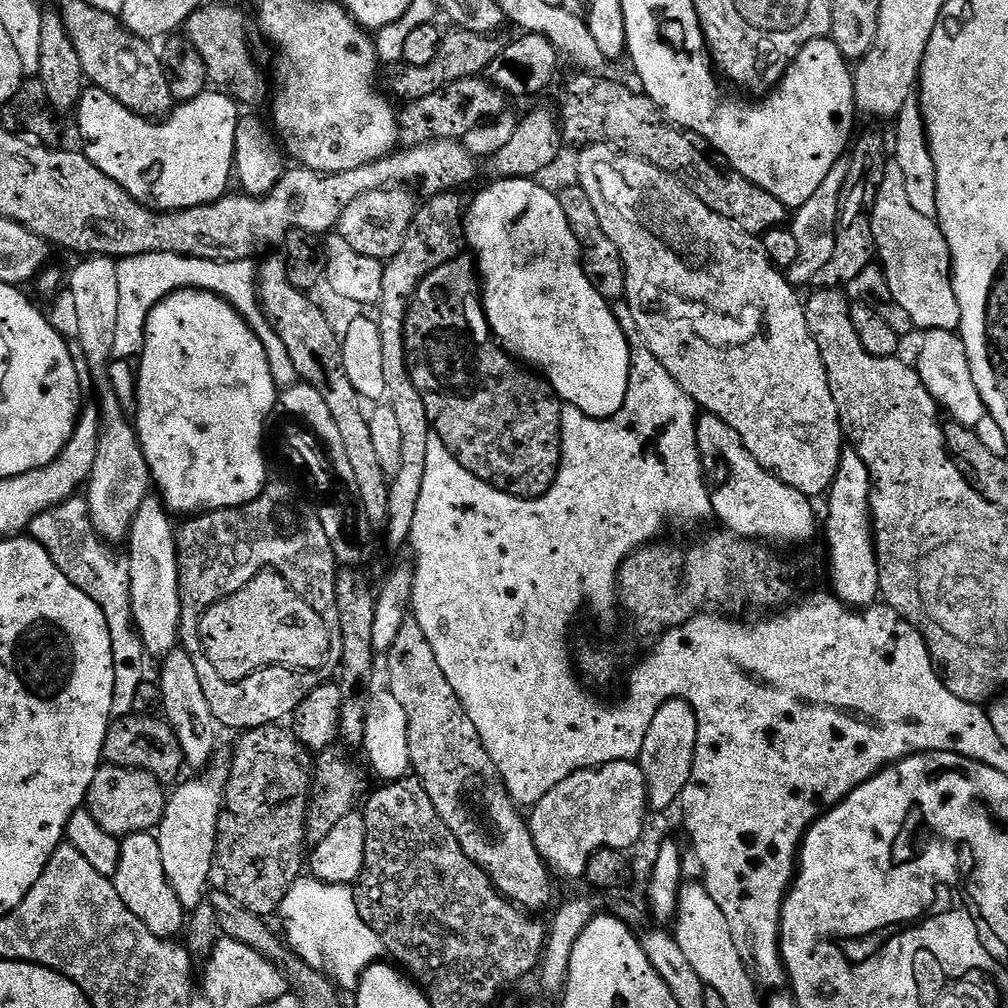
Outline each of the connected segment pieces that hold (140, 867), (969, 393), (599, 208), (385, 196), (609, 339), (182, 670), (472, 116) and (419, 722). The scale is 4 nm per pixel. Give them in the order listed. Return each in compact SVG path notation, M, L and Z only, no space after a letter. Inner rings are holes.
M139 832L120 840L120 857L114 883L118 898L126 902L130 914L137 916L146 930L150 930L150 934L170 940L185 931L186 910L170 886L166 870L162 870L162 850L158 850L158 842L152 832Z
M930 330L924 332L920 353L914 359L914 371L922 378L926 390L936 399L937 405L950 415L951 423L961 424L975 430L978 422L986 415L982 394L974 386L974 374L970 374L970 362L966 358L966 346L956 332ZM948 411L948 412L947 412Z
M590 144L583 149L584 152L576 160L576 172L578 183L582 190L586 190L586 195L590 197L590 202L594 206L594 211L598 213L598 222L602 222L602 230L606 230L606 238L610 238L610 242L614 242L614 246L618 246L618 250L622 254L622 262L626 270L626 290L624 295L629 310L634 314L634 322L638 322L638 330L640 337L644 340L644 344L654 354L654 358L658 358L658 362L662 362L662 366L666 366L666 370L670 370L670 378L674 378L674 382L678 382L678 386L682 386L682 390L687 396L696 403L697 409L703 410L709 416L717 416L722 418L722 422L726 422L726 426L730 426L730 430L734 430L738 434L738 438L742 438L742 442L746 446L746 450L750 450L750 454L754 454L754 458L766 471L774 474L786 486L794 486L794 490L798 490L802 494L806 494L810 498L823 497L829 491L838 474L839 459L842 458L842 450L846 445L844 432L840 428L840 419L838 418L838 406L834 406L834 394L830 394L830 382L826 374L826 366L822 362L822 354L818 350L818 342L814 342L814 338L810 334L810 326L806 326L806 314L804 313L804 304L802 300L796 297L797 289L789 284L788 277L779 268L775 268L770 262L770 258L764 249L764 242L761 237L751 236L749 232L743 232L738 226L734 226L726 218L722 218L722 214L714 214L714 210L710 210L710 206L706 206L706 202L698 202L698 198L694 198L694 194L689 192L679 184L670 174L666 174L662 170L658 170L658 166L650 166L650 162L639 160L637 156L629 156L627 154L618 154L617 149L611 144Z
M404 186L374 190L370 194L362 194L362 198L350 202L340 215L338 234L350 242L358 254L366 258L374 258L381 262L392 259L402 246L402 238L406 238L406 230L410 230L410 222L418 207L418 200L411 196L409 189Z
M500 178L492 183L496 184L482 189L473 202L471 200L467 205L462 221L463 239L466 241L467 247L469 244L473 248L471 251L478 257L478 275L482 281L482 303L484 316L488 319L488 327L500 347L521 365L535 370L543 379L547 380L548 385L554 389L565 405L582 410L585 416L593 416L596 420L608 420L614 414L618 414L618 410L622 410L632 365L632 350L628 346L628 339L622 326L618 326L613 305L604 300L602 294L598 294L598 290L594 290L594 286L590 286L590 278L586 278L584 261L580 258L578 238L574 238L574 230L570 230L570 222L566 222L566 214L560 205L559 195L555 191L551 192L550 189L536 184L540 182L535 179L506 180Z
M178 646L169 656L163 657L160 668L160 677L158 683L162 690L162 709L163 719L168 721L169 726L174 730L174 734L178 738L178 746L180 753L184 755L185 765L190 769L203 770L213 763L212 755L216 752L216 732L218 733L218 725L214 714L210 714L210 705L206 703L206 693L202 691L202 682L198 679L198 669L194 666L194 658L191 651L187 647Z
M484 78L459 80L446 86L427 98L418 98L407 105L408 108L399 113L400 138L405 145L428 144L432 140L463 141L470 130L480 124L487 124L497 116L505 115L506 97Z
M409 618L402 630L398 630L398 638L394 646L390 646L386 660L387 691L394 694L394 699L402 705L406 714L412 772L415 779L422 782L426 794L430 794L430 802L434 802L438 818L446 822L450 834L458 838L458 846L462 846L466 858L470 858L470 862L477 864L492 879L492 885L505 900L511 900L521 910L540 914L552 900L553 873L538 854L527 819L523 815L520 817L521 809L506 790L504 779L498 774L486 746L482 746L482 738L478 738L478 730L474 730L470 714L466 714L458 694L454 694L454 686L446 682L446 674L442 674L442 666L438 666L438 658L434 658L434 650L430 642L426 642L426 634L422 634L422 626L418 626L415 618Z

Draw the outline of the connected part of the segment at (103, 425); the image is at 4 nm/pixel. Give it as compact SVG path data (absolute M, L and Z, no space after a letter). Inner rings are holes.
M90 256L81 259L79 262L81 264L72 272L72 284L70 284L70 290L74 294L74 306L78 313L78 334L75 339L80 343L81 350L84 351L84 360L88 363L93 378L96 379L96 392L100 395L100 401L98 401L100 409L100 449L98 450L98 458L94 458L94 470L88 476L86 499L94 530L109 545L116 546L119 540L120 543L127 541L128 532L132 529L132 523L138 514L138 508L142 506L144 499L150 495L150 489L153 487L152 475L148 469L140 439L136 436L133 421L129 417L128 420L124 417L127 416L126 409L120 405L118 394L114 394L112 383L106 375L108 365L114 359L112 354L114 350L114 333L116 333L118 327L117 261L110 256Z

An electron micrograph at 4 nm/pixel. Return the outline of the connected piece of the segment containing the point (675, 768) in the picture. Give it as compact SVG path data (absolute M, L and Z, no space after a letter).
M683 698L667 700L658 710L658 714L654 714L654 722L650 730L646 730L646 742L642 742L642 750L638 757L648 787L648 807L653 813L677 807L686 782L690 782L690 770L697 742L696 711Z

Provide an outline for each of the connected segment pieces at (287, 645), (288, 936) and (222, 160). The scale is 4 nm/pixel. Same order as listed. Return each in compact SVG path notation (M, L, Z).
M271 570L259 572L253 580L246 582L242 590L212 604L200 623L198 642L204 647L206 658L210 658L210 666L214 666L222 678L234 681L240 681L256 671L276 665L293 670L323 668L329 659L328 650L333 647L331 633L322 618L294 592L280 577L279 572Z
M310 874L301 875L280 903L278 918L282 920L283 935L289 948L311 965L317 963L316 958L324 959L325 971L343 991L354 992L361 974L385 955L384 944L378 934L358 914L355 889L351 885L326 884Z
M85 87L80 102L74 109L80 136L84 139L82 151L106 178L114 178L130 198L154 212L181 212L213 204L229 191L228 179L233 179L235 158L235 131L242 112L231 96L219 90L205 90L198 98L177 103L159 122L147 120L130 111L122 102L110 98L106 90Z

